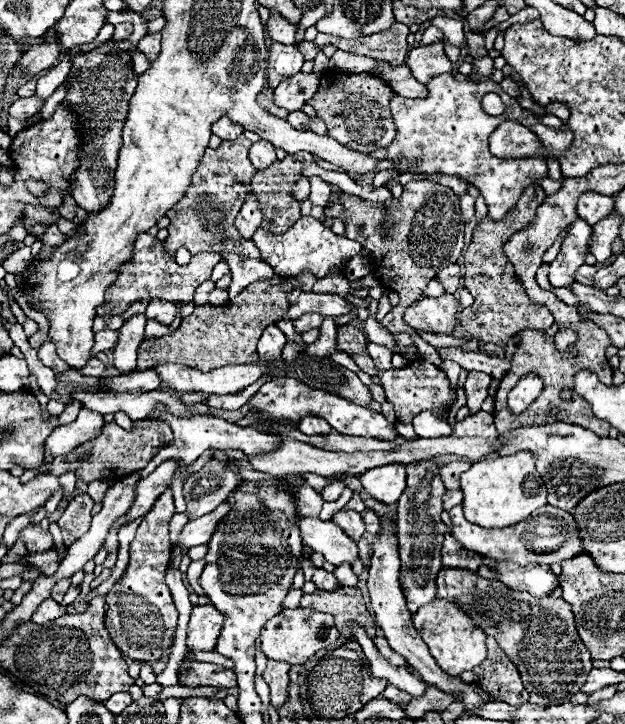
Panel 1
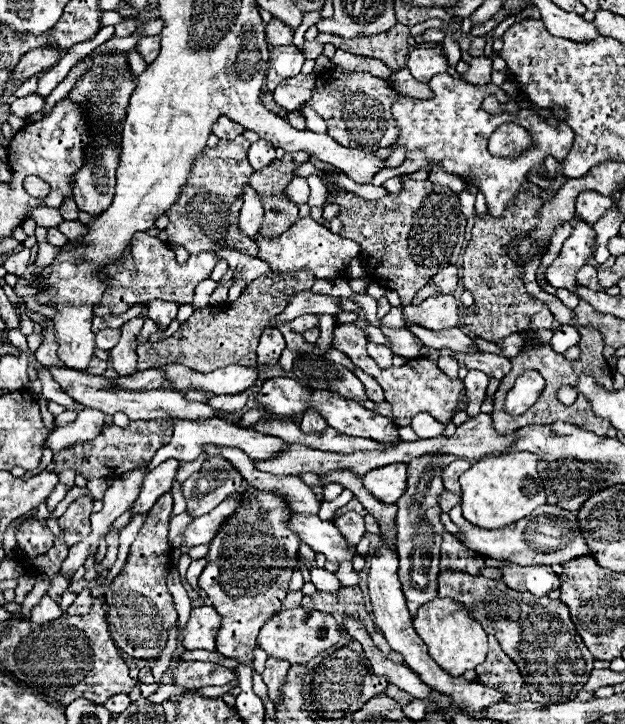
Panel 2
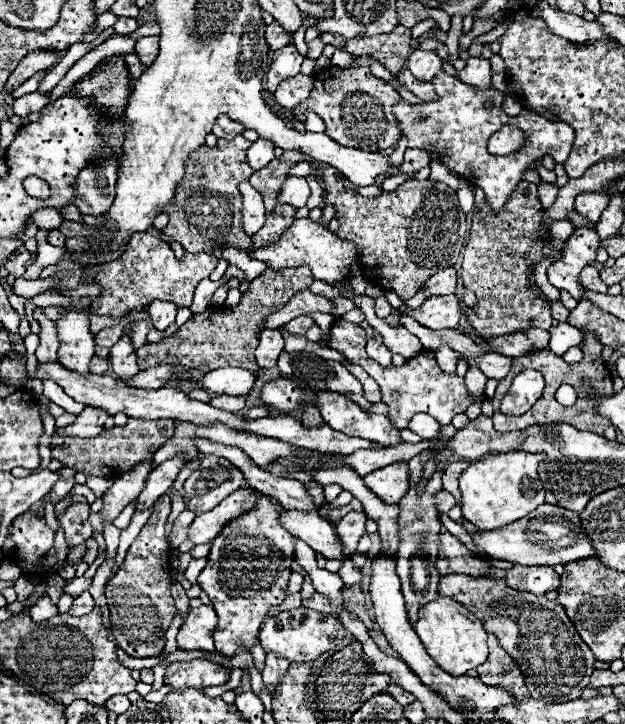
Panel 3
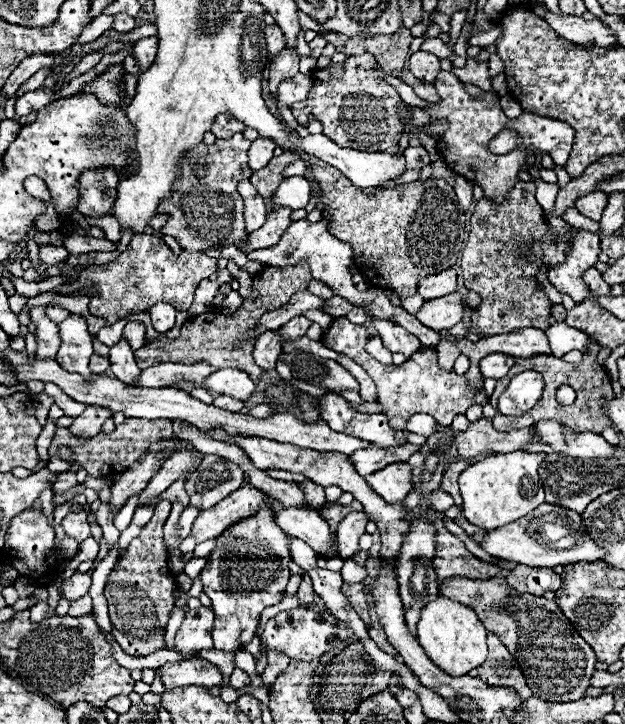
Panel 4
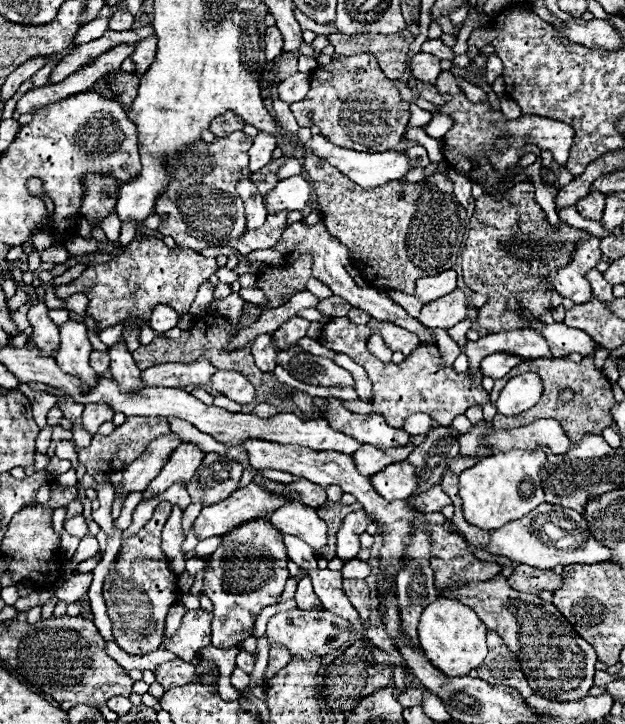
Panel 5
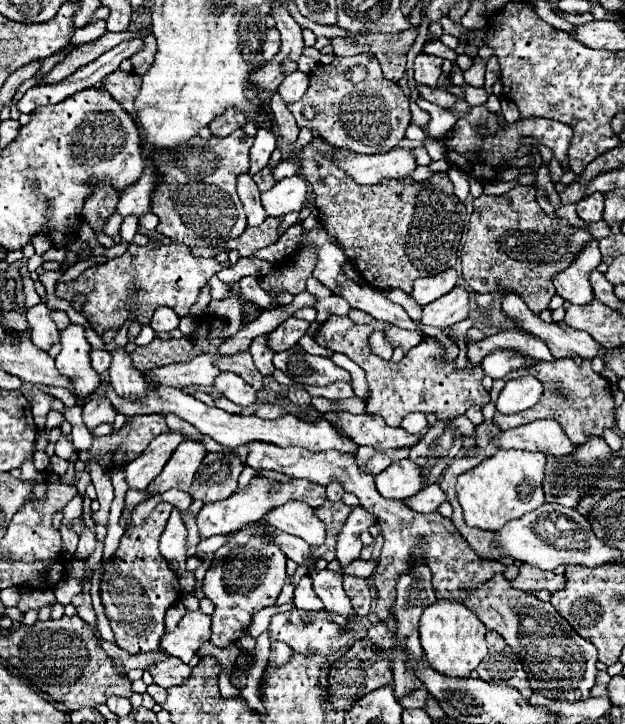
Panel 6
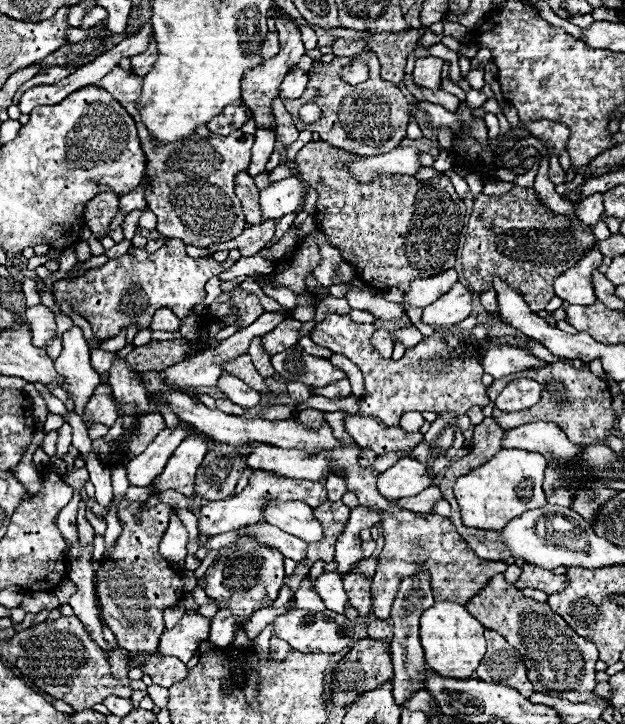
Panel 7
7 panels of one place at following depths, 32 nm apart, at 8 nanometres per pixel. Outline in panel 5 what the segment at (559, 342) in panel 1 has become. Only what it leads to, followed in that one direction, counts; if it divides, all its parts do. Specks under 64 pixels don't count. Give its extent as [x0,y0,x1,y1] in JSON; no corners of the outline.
[506,298,598,358]

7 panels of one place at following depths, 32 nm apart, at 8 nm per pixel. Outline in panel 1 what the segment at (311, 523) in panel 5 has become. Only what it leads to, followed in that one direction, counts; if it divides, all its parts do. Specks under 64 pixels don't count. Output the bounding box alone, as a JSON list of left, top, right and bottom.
[296,516,358,566]

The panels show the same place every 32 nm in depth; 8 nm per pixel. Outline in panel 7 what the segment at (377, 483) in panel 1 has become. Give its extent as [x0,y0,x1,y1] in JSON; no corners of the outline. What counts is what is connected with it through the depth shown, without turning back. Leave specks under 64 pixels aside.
[378,458,434,500]

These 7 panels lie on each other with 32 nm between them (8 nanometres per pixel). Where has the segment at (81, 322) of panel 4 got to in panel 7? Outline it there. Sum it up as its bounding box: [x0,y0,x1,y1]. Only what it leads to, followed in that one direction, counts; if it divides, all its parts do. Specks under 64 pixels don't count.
[56,326,100,426]

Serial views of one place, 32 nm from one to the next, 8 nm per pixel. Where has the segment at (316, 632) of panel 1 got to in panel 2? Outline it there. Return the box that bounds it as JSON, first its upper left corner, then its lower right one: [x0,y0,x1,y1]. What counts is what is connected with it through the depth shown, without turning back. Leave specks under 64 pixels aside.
[258,606,346,664]

